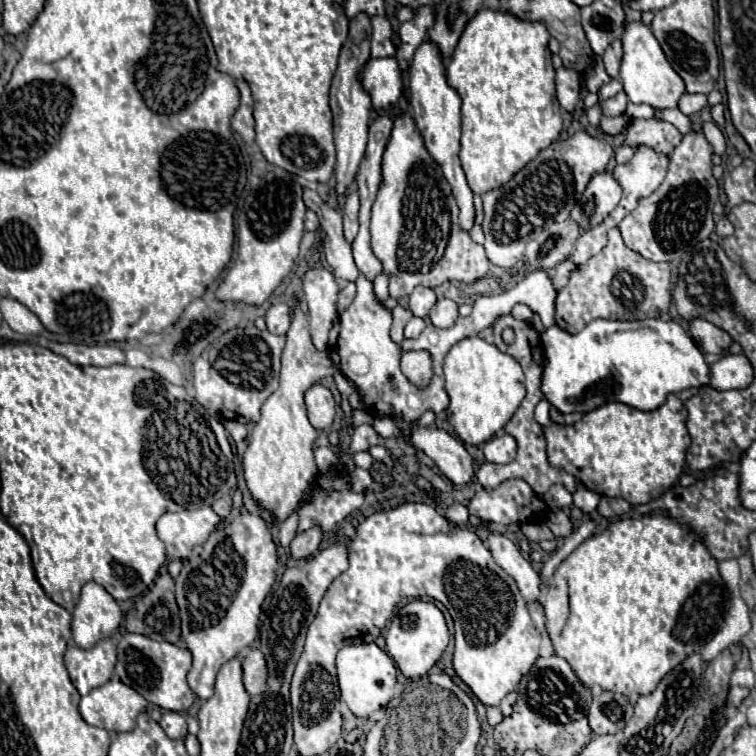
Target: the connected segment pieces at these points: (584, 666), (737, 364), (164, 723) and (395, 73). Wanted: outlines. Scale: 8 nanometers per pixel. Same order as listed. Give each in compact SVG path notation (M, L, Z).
M643 515L643 517L629 517L629 519L617 519L611 521L603 531L591 535L589 539L585 539L555 571L553 581L545 593L545 617L547 617L547 631L549 637L555 645L555 653L559 657L563 657L573 671L577 673L577 677L581 681L585 681L587 687L599 685L607 691L615 691L615 693L637 693L637 695L651 695L657 687L657 683L677 665L681 665L687 655L699 651L719 629L719 625L723 623L723 617L729 609L729 589L723 589L723 579L719 575L719 565L717 559L711 557L711 553L707 551L703 539L691 531L689 525L681 525L671 517L665 515Z
M725 355L711 365L711 385L719 391L745 389L753 381L753 367L745 355Z
M163 711L163 717L161 717L159 725L163 727L163 731L165 731L171 739L181 739L181 737L187 735L187 723L185 723L185 717L183 717L181 713Z
M379 57L369 59L363 73L361 83L365 91L371 95L373 107L377 111L391 109L399 103L401 89L403 89L403 73L395 57Z

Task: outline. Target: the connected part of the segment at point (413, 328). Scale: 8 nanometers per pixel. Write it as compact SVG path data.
M413 317L413 319L405 325L405 337L407 337L407 339L417 337L423 329L425 329L425 321L423 321L421 317Z

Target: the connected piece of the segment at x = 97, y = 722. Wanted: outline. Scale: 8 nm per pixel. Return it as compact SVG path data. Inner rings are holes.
M113 677L105 685L93 689L89 695L81 697L79 703L79 711L89 725L115 733L131 731L137 715L145 709L147 701L135 689L123 685L119 677Z

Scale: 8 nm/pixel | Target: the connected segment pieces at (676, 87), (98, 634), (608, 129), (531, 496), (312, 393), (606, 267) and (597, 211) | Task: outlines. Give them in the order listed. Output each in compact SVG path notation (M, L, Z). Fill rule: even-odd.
M627 23L623 35L623 61L621 61L621 83L631 103L645 103L653 109L673 109L679 97L685 93L685 81L669 65L657 39L645 23Z
M87 583L81 591L81 597L75 605L75 611L73 611L73 623L71 623L71 629L73 629L73 639L77 643L77 647L81 649L91 649L97 641L101 639L107 639L109 635L113 635L113 631L119 629L121 625L121 619L123 619L123 613L117 605L117 601L97 583Z
M617 115L617 117L601 117L601 129L603 129L603 133L607 133L607 135L617 135L617 133L621 133L625 127L629 125L629 119L627 119L627 115Z
M521 479L503 481L497 489L479 489L469 503L469 513L495 523L525 523L525 517L541 515L547 509L545 501Z
M321 383L313 385L305 393L305 405L309 411L309 421L315 429L327 429L335 421L335 399L329 389L325 389Z
M617 229L609 231L609 243L607 247L593 255L585 265L579 265L571 277L569 283L557 291L555 299L555 325L569 333L579 333L583 325L589 321L603 317L603 319L645 319L645 317L659 317L669 311L671 303L671 269L669 263L655 263L651 259L641 257L639 253L631 251L623 241Z
M605 169L603 173L595 173L587 183L583 195L579 197L577 205L573 207L571 219L581 229L591 229L593 225L599 225L615 209L621 195L621 185L609 169Z

